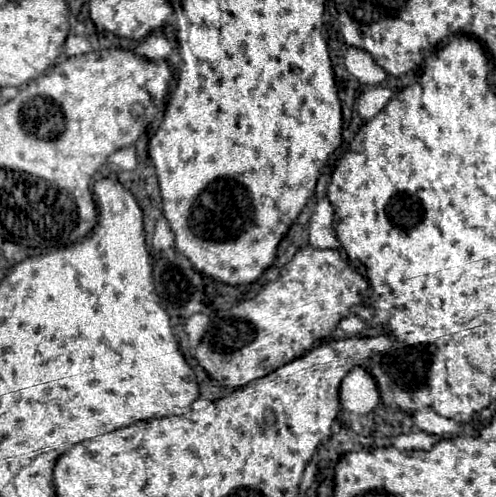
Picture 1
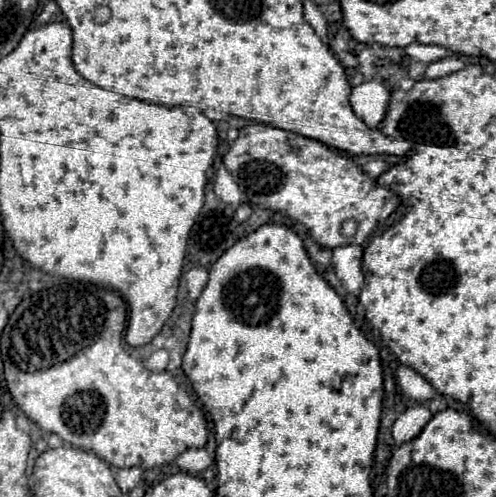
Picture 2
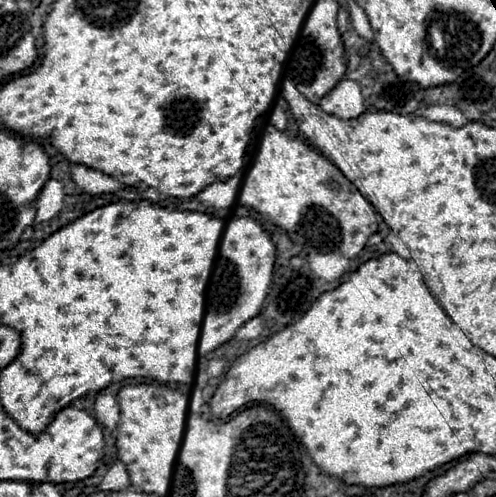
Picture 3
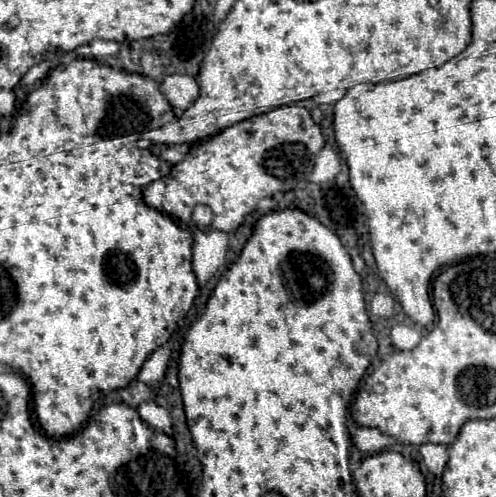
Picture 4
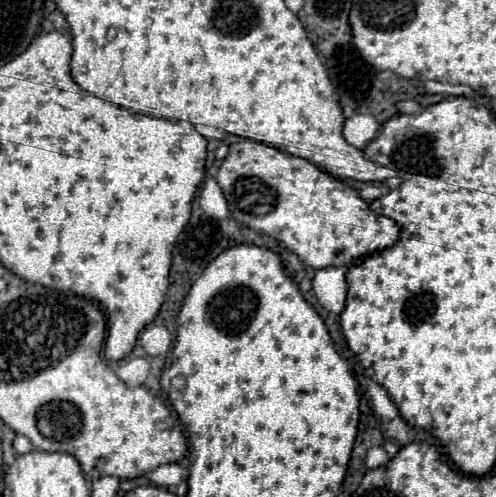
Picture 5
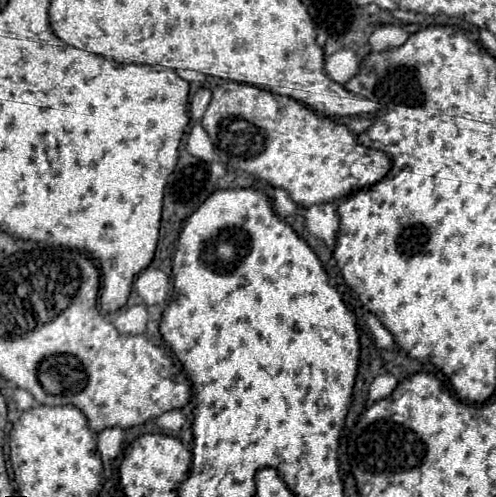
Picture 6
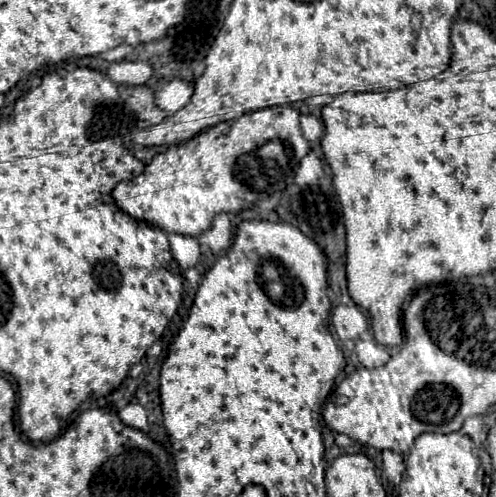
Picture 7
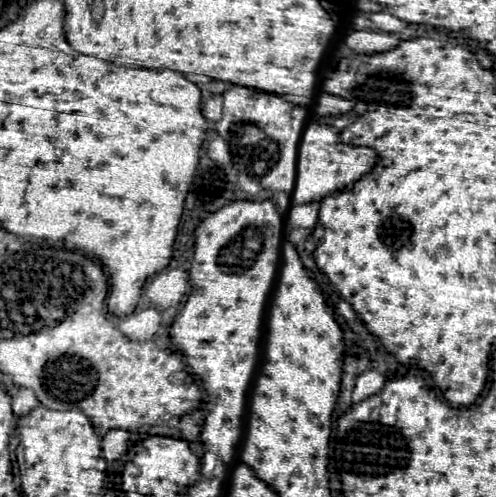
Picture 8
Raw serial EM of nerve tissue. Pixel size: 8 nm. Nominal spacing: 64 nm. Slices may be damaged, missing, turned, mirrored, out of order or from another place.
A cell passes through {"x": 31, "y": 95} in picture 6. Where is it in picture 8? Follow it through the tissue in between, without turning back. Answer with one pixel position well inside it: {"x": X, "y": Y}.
{"x": 78, "y": 152}

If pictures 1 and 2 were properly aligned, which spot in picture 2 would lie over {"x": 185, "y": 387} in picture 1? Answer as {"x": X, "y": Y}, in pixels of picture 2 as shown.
{"x": 207, "y": 134}

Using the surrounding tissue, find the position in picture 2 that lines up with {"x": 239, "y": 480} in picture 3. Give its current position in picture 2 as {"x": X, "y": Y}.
{"x": 60, "y": 351}

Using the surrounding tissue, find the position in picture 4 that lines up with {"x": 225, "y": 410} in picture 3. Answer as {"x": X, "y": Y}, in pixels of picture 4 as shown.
{"x": 425, "y": 310}

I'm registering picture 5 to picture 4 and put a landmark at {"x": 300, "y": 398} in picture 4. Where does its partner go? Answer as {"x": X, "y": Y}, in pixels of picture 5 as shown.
{"x": 238, "y": 434}

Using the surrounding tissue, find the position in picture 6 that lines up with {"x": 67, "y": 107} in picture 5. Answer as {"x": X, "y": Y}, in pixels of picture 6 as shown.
{"x": 51, "y": 60}

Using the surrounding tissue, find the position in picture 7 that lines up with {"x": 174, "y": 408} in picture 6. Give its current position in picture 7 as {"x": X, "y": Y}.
{"x": 337, "y": 430}

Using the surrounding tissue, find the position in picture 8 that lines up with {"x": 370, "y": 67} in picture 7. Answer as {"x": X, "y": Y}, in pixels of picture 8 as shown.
{"x": 145, "y": 44}

